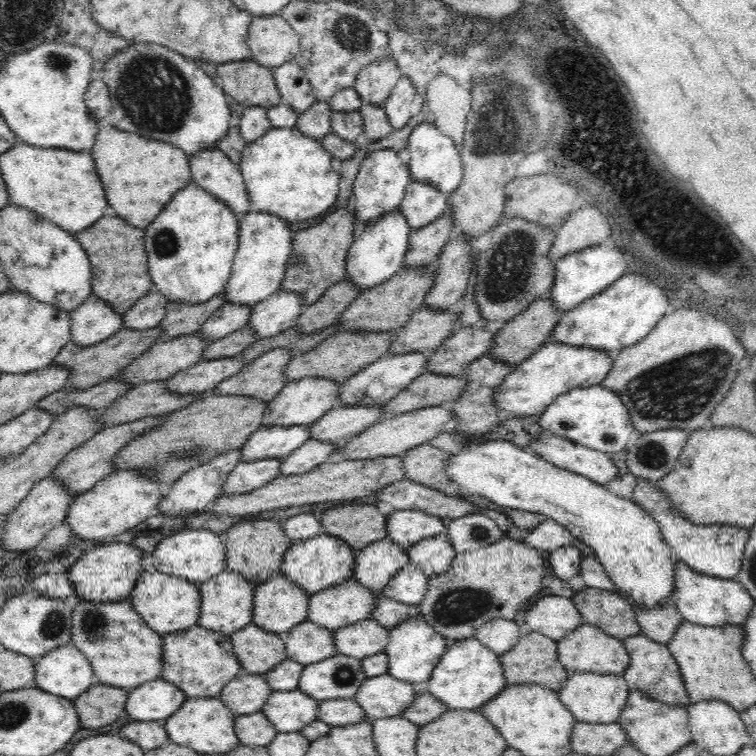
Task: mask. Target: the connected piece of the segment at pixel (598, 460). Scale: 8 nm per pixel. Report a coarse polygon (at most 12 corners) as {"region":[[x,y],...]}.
{"region":[[543,430],[530,447],[544,461],[601,485],[612,456]]}

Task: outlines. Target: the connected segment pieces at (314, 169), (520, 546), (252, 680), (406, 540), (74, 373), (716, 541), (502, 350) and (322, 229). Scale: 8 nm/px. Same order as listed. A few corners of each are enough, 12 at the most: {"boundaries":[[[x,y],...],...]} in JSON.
{"boundaries":[[[273,126],[238,164],[252,210],[296,225],[339,173],[320,141]],[[524,540],[457,552],[420,616],[444,638],[514,620],[543,588]],[[244,667],[218,696],[236,716],[261,711],[268,681]],[[391,510],[387,536],[407,549],[444,532],[442,518]],[[122,327],[94,346],[68,342],[54,365],[82,390],[154,346],[162,327]],[[648,479],[634,500],[678,562],[733,579],[749,529],[694,524]],[[535,300],[495,334],[489,354],[520,365],[550,340],[561,314]],[[340,207],[294,233],[280,290],[304,306],[346,277],[357,235]]]}

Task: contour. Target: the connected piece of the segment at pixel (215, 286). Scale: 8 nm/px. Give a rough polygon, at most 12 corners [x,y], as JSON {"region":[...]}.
{"region":[[195,181],[146,230],[169,302],[224,291],[239,216]]}

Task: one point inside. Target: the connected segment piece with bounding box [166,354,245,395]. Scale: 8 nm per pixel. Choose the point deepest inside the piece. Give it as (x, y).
(204, 376)

